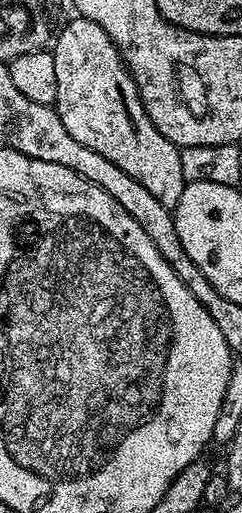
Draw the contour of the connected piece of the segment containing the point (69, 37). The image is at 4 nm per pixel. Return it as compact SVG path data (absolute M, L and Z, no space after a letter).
M82 17L74 18L64 25L60 35L58 32L54 36L51 51L53 73L57 73L57 93L53 106L61 117L61 125L65 125L69 137L81 141L85 149L93 149L96 153L102 153L107 160L113 161L113 165L125 169L129 177L141 181L141 185L145 185L145 189L149 189L149 193L153 193L153 197L157 197L161 205L174 209L177 201L181 201L181 193L185 186L181 173L180 148L170 143L145 113L137 85L131 74L127 72L123 58L113 45L109 33L105 33L105 29L101 29L101 25L93 21Z

